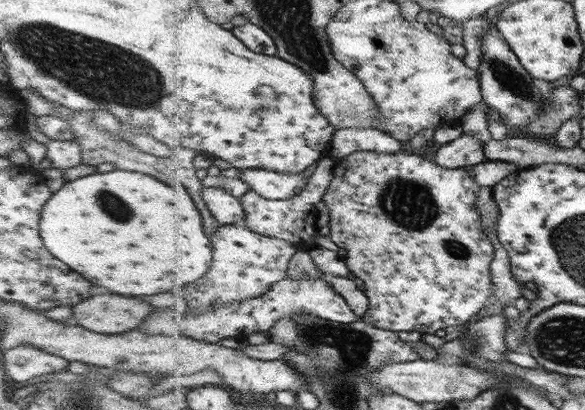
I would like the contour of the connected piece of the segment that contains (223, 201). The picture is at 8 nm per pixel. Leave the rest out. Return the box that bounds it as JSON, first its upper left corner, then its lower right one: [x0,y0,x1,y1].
[203,187,247,226]

